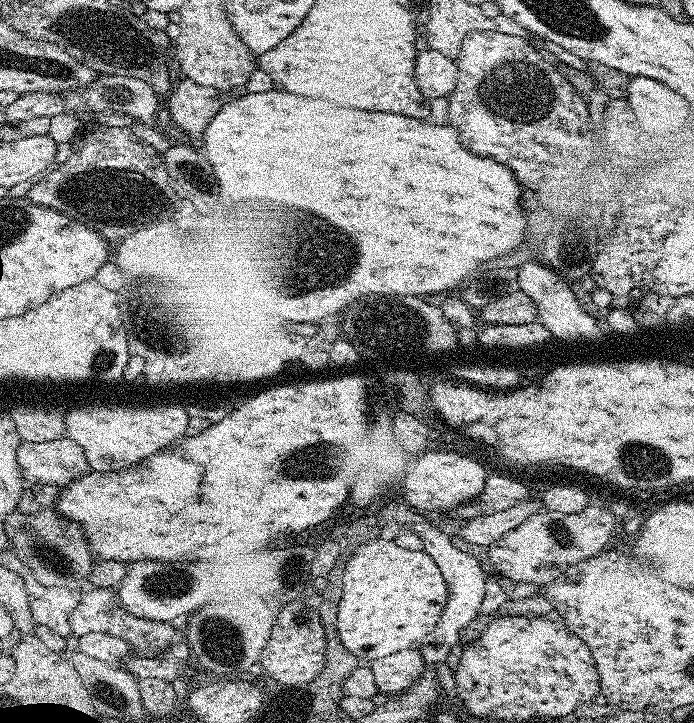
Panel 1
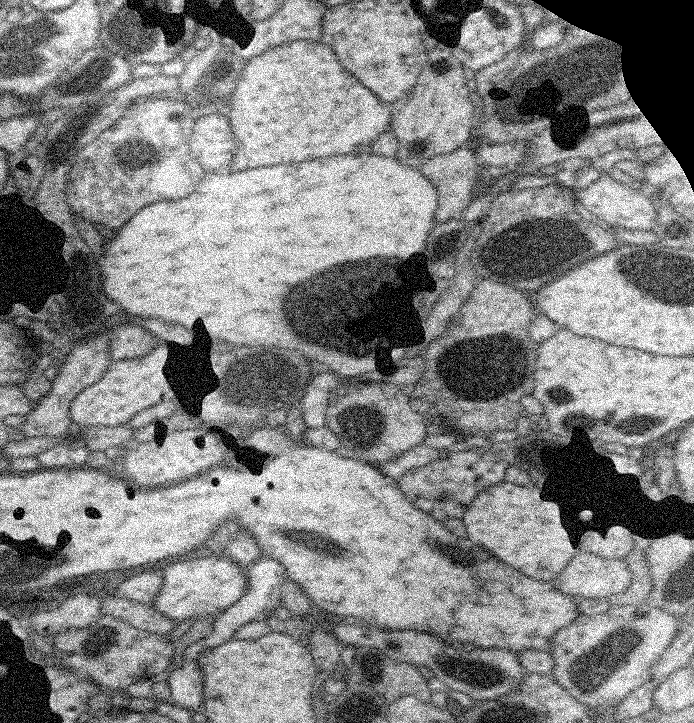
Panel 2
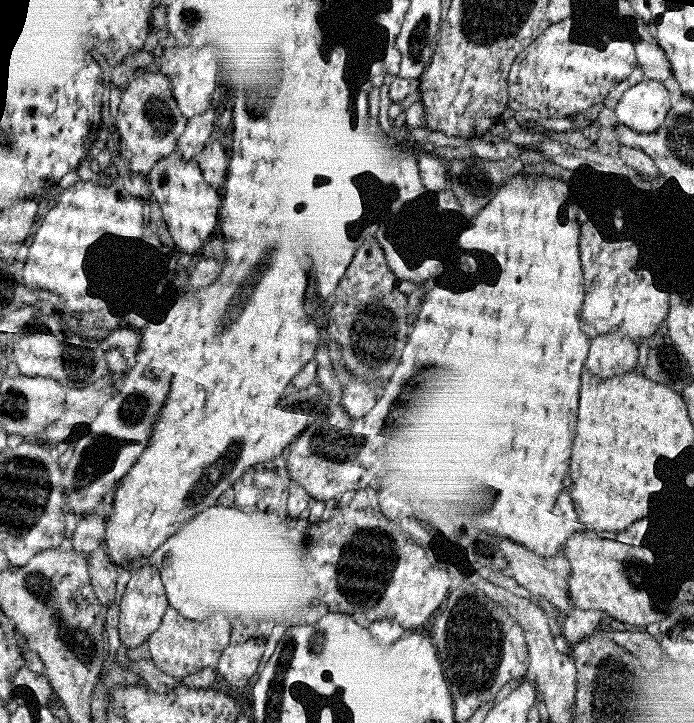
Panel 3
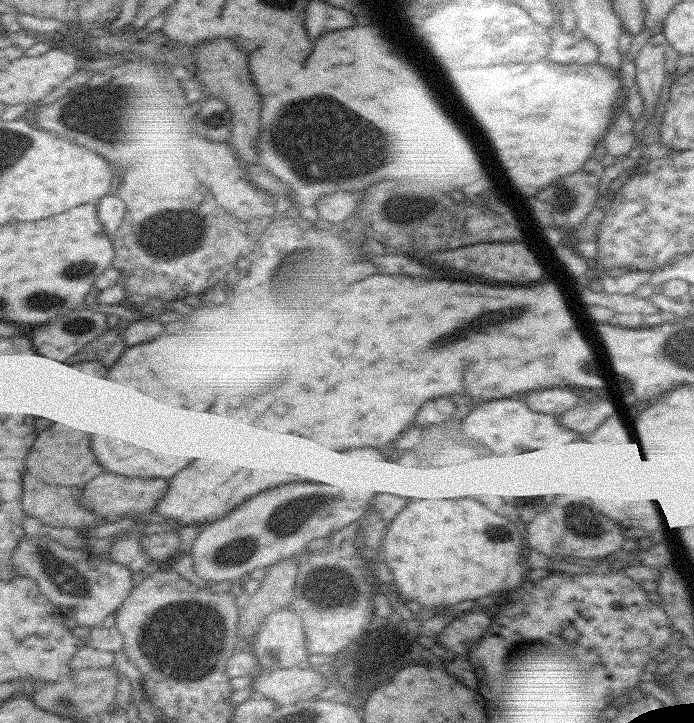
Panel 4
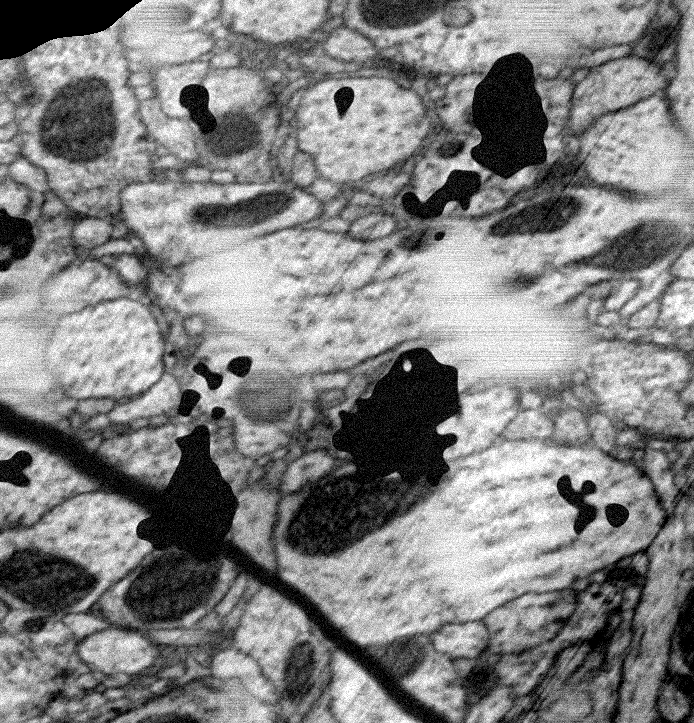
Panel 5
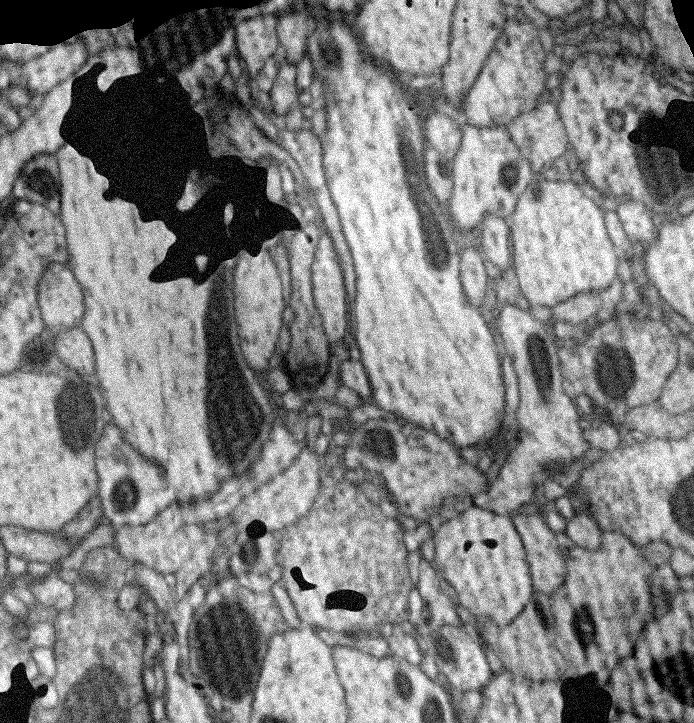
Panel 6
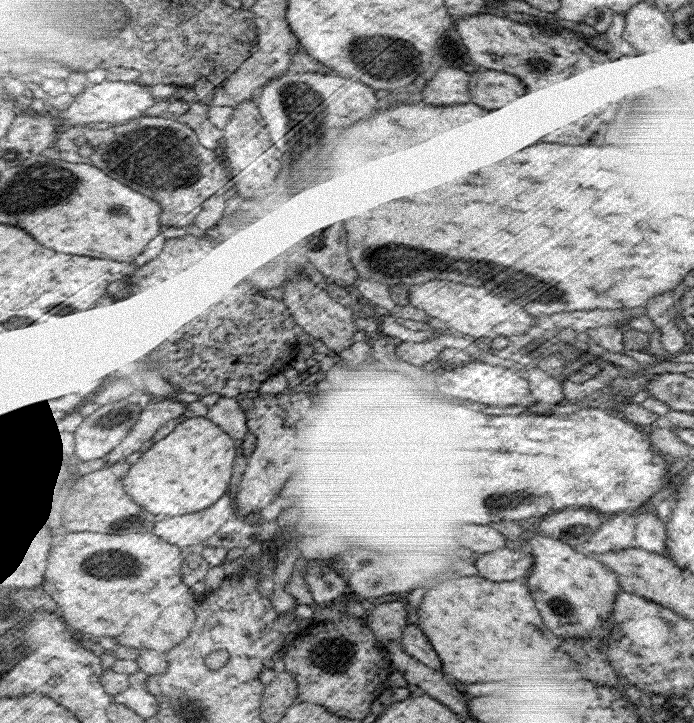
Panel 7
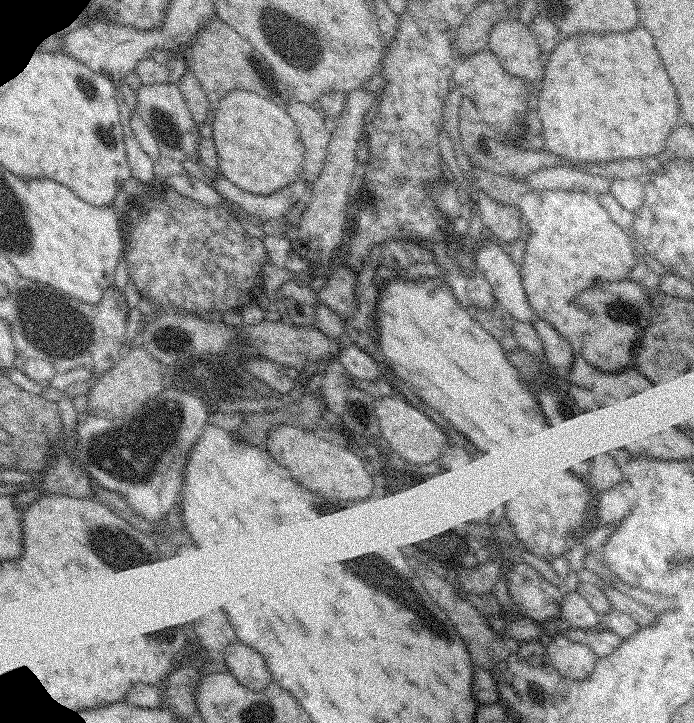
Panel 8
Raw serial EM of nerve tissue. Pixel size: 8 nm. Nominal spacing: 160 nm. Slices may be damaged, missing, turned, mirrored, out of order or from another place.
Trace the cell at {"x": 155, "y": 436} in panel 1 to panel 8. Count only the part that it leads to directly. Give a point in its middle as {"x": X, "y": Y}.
{"x": 261, "y": 152}

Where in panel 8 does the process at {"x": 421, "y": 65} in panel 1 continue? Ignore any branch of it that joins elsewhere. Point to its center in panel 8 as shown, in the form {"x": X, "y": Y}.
{"x": 213, "y": 631}

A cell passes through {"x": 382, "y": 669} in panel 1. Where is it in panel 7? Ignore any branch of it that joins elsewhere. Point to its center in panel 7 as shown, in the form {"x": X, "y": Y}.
{"x": 486, "y": 710}

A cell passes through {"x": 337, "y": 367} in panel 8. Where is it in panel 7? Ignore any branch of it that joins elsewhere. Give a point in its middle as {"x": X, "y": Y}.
{"x": 415, "y": 354}

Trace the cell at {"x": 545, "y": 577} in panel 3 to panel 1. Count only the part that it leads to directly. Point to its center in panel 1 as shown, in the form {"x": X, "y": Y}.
{"x": 191, "y": 105}

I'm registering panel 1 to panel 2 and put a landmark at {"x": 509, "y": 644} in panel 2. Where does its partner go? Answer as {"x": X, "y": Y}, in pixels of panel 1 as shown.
{"x": 147, "y": 542}

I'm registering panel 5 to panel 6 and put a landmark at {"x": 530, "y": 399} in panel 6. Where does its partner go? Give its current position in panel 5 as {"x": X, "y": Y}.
{"x": 243, "y": 232}

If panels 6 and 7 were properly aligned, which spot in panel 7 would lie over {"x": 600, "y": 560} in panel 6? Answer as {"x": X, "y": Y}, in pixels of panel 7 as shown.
{"x": 159, "y": 594}

